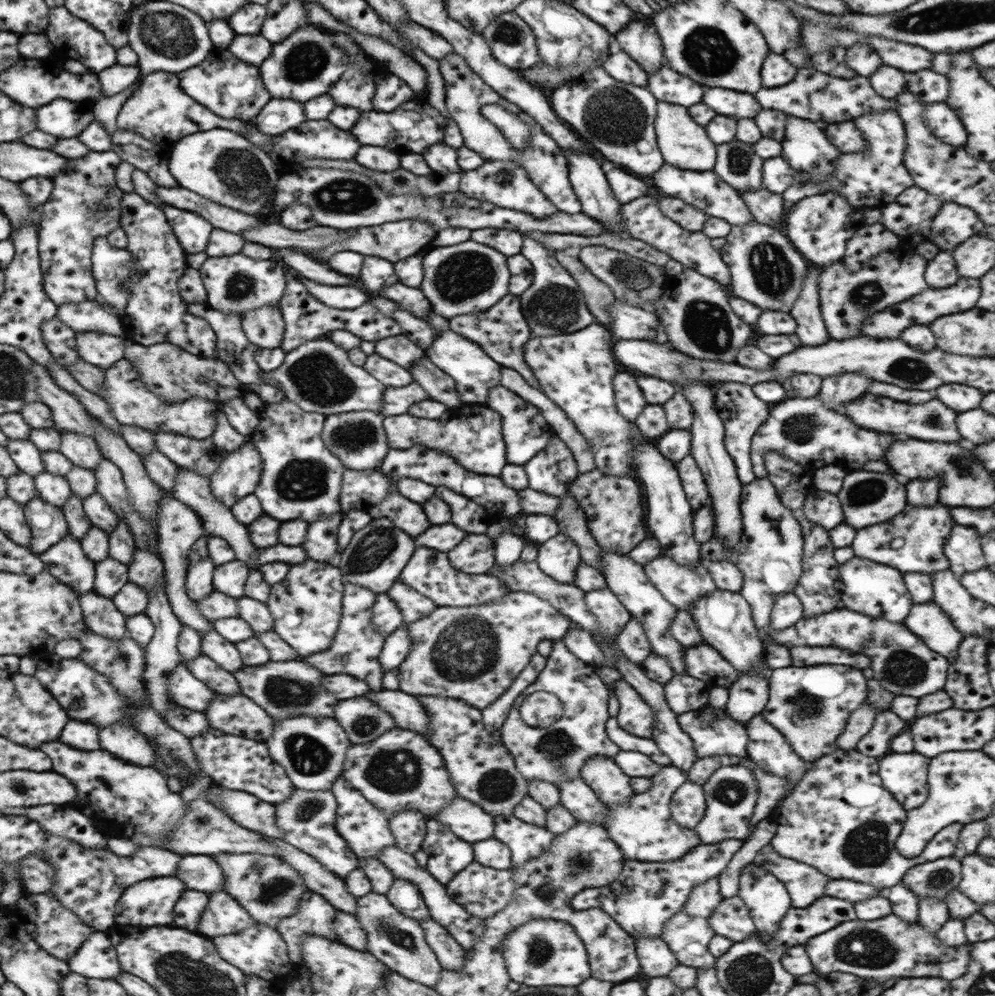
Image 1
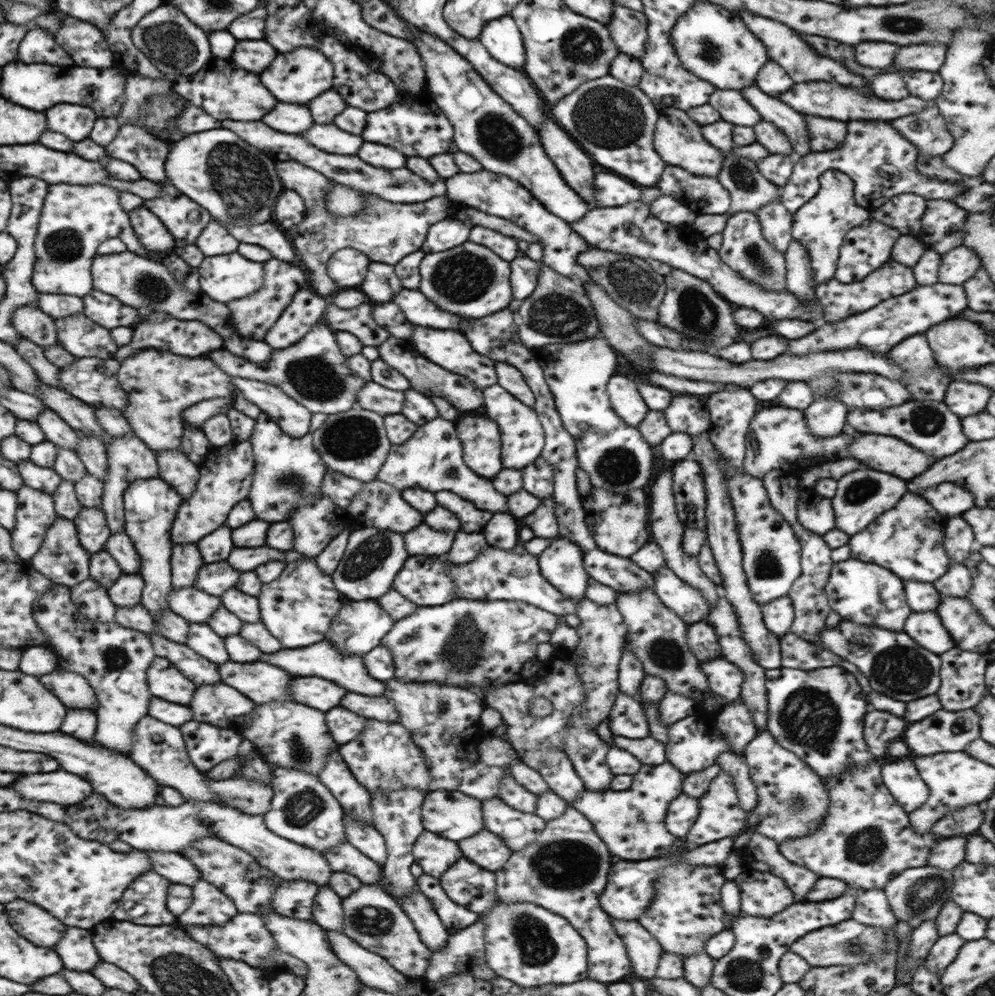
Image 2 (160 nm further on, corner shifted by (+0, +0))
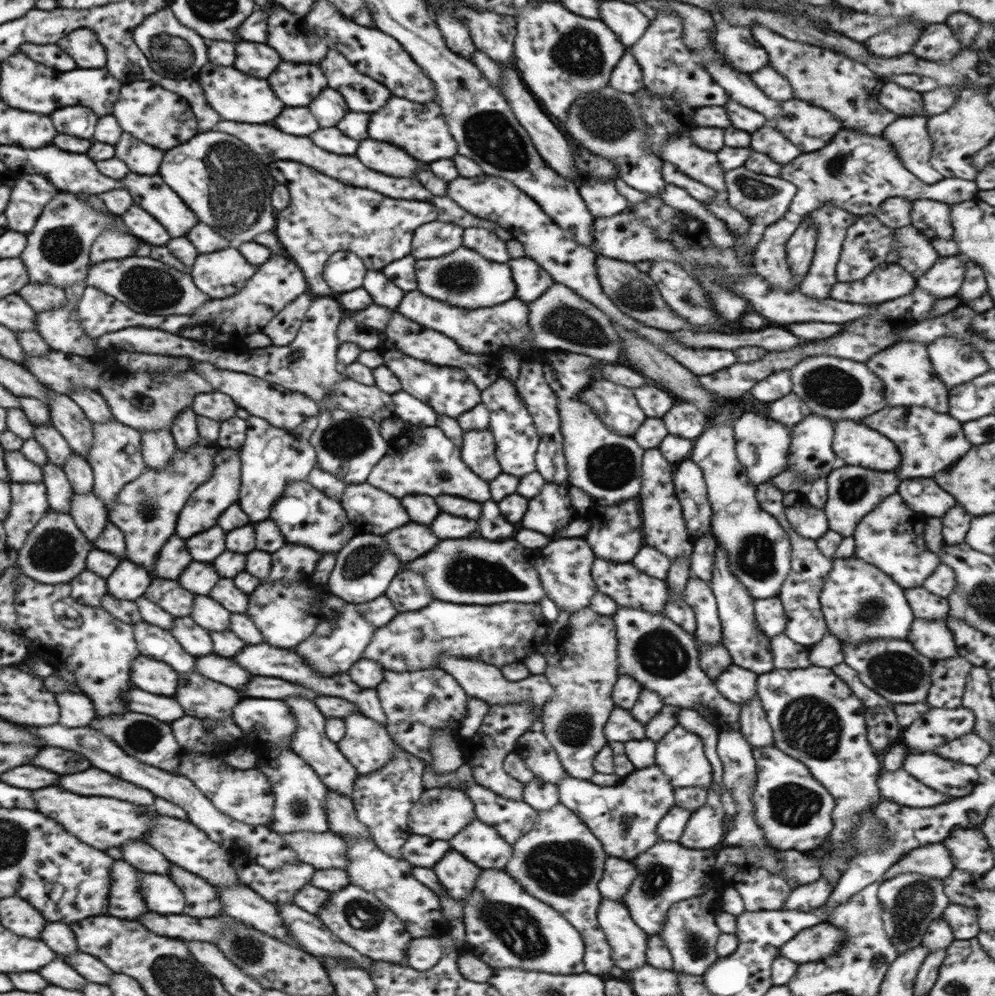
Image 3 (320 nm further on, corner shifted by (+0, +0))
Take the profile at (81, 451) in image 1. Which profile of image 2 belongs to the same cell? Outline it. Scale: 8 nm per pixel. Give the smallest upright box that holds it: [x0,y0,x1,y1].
[37,407,78,452]

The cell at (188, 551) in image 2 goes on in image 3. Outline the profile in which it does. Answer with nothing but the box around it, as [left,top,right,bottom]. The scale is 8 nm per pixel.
[156,533,194,580]

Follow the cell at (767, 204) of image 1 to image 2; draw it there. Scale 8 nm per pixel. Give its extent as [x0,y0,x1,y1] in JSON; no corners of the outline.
[756,199,793,251]

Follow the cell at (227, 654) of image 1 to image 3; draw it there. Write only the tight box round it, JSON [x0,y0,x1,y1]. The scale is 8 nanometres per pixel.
[169,615,214,657]

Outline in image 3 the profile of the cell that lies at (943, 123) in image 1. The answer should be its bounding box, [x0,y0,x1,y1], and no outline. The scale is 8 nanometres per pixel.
[880,116,944,183]

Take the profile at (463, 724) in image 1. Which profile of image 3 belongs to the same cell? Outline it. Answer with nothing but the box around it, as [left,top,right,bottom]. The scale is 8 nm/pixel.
[375,667,473,792]

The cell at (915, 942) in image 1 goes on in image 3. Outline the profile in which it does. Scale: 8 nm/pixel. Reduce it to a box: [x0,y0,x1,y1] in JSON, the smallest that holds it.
[780,922,843,963]

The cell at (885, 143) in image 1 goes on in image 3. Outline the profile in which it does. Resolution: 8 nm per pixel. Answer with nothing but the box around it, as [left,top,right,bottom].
[780,128,979,217]

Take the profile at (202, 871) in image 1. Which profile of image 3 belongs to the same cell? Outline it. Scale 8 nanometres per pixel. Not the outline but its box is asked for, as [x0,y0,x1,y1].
[119,840,172,876]

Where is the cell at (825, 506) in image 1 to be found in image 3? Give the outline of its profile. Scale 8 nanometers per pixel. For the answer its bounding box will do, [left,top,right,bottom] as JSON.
[784,491,830,540]

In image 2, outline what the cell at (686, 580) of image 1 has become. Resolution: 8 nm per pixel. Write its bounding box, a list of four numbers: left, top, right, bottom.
[653,567,709,626]

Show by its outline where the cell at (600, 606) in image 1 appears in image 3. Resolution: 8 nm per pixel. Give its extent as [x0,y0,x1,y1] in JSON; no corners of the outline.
[539,606,620,780]

